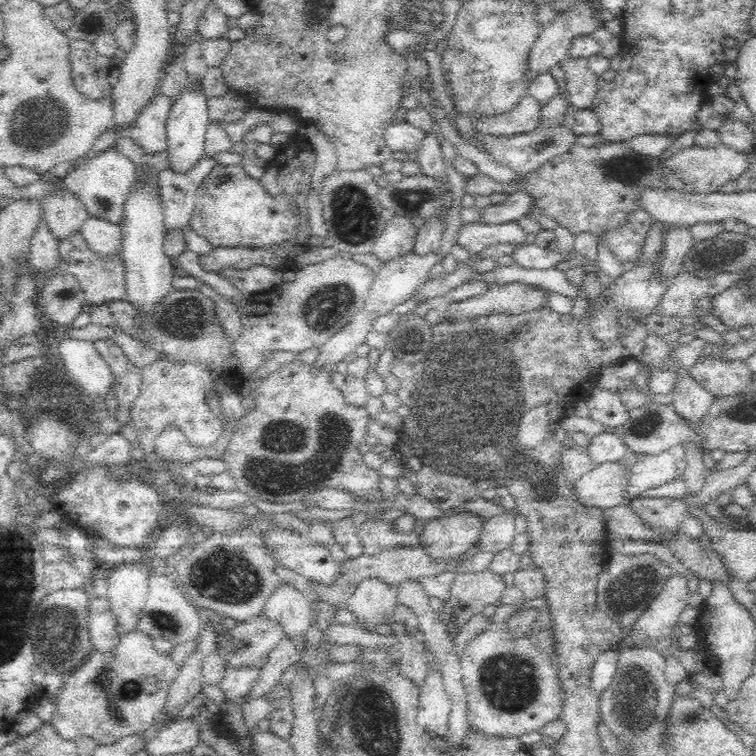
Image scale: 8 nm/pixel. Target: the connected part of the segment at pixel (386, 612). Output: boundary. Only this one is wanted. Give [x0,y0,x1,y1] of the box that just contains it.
[345,578,399,630]

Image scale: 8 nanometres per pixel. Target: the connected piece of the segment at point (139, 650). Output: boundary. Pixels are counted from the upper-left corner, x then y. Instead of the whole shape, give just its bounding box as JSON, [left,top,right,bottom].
[48,629,180,745]

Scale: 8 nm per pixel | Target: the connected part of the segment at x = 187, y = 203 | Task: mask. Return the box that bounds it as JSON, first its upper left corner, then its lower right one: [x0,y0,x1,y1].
[158,156,215,233]

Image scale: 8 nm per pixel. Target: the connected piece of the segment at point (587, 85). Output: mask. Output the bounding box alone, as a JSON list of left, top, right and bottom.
[560,58,598,110]

